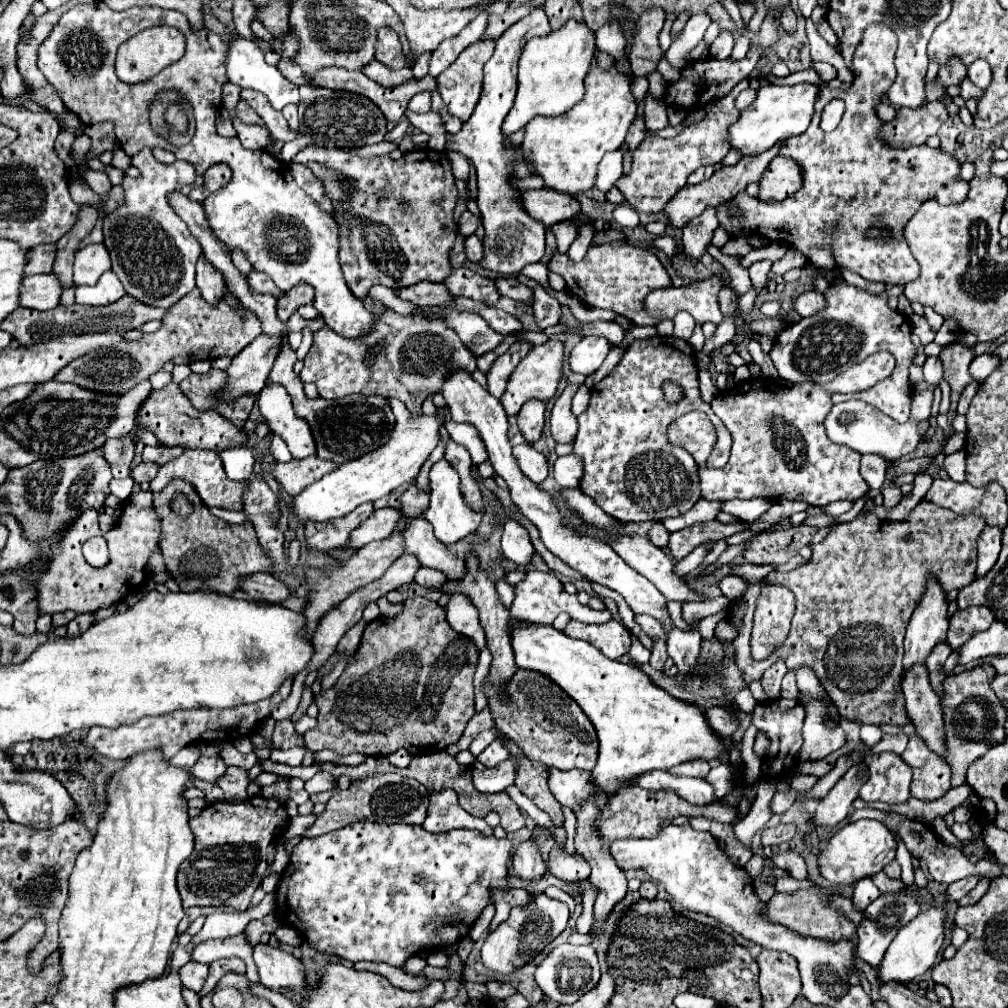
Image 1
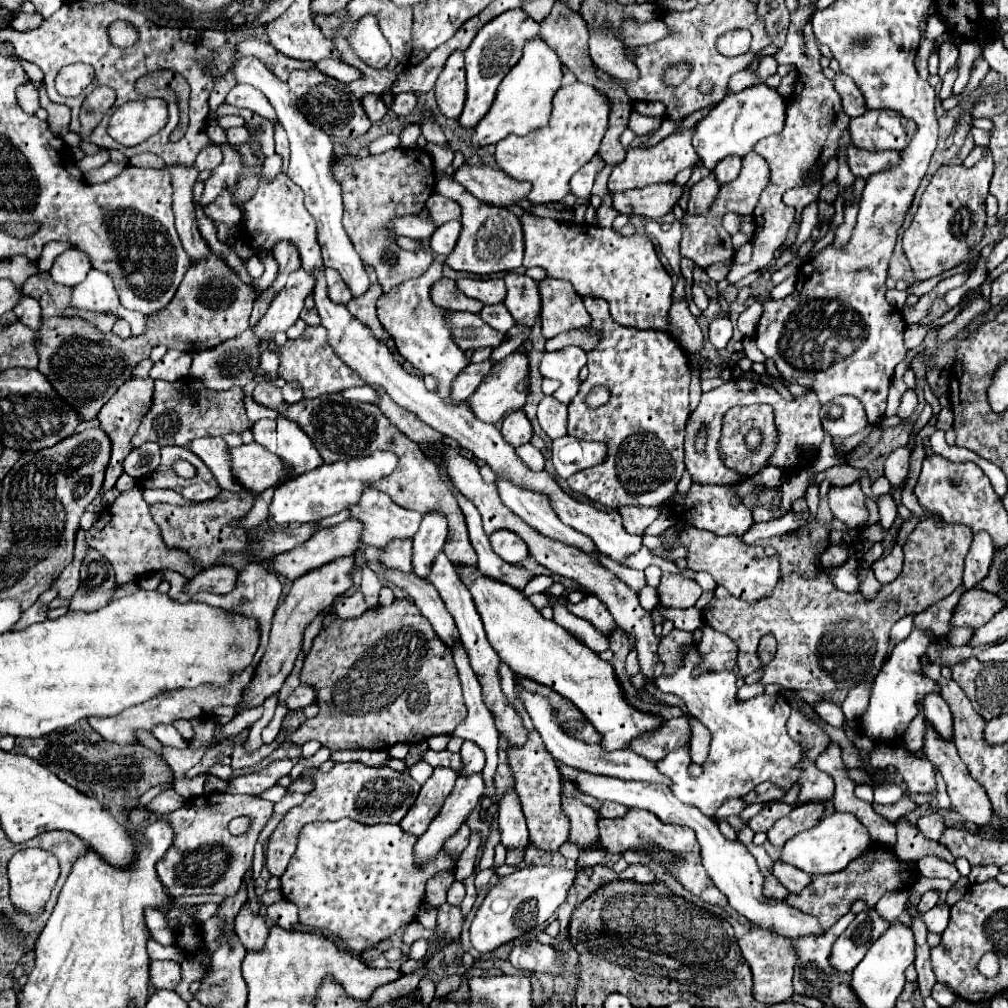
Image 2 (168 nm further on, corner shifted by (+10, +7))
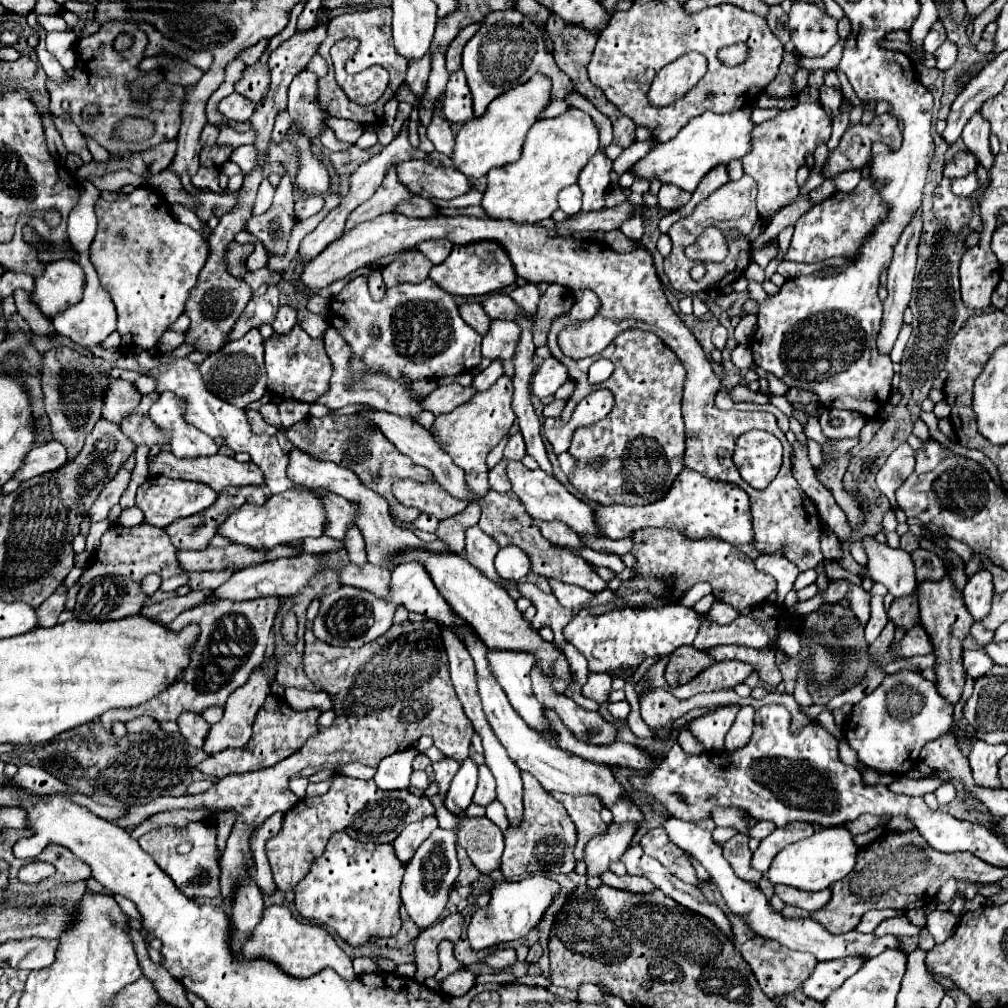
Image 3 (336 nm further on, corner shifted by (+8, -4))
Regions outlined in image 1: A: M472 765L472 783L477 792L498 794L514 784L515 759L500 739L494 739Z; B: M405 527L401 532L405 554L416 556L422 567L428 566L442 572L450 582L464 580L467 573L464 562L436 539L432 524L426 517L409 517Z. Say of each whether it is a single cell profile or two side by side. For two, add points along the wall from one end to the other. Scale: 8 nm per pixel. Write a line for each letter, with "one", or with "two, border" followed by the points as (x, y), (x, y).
A: two, border (509, 757), (491, 767), (477, 761)
B: one

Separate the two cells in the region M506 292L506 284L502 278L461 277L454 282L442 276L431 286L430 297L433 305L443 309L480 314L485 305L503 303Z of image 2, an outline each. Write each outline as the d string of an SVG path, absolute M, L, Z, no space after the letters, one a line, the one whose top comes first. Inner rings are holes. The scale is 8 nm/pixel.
M445 276L438 278L438 281L431 286L430 297L433 305L458 312L467 311L480 314L482 308L485 307L482 301L466 297L456 287L456 282Z
M461 277L456 281L456 287L466 297L482 301L485 305L503 303L506 297L506 284L502 278L472 279Z

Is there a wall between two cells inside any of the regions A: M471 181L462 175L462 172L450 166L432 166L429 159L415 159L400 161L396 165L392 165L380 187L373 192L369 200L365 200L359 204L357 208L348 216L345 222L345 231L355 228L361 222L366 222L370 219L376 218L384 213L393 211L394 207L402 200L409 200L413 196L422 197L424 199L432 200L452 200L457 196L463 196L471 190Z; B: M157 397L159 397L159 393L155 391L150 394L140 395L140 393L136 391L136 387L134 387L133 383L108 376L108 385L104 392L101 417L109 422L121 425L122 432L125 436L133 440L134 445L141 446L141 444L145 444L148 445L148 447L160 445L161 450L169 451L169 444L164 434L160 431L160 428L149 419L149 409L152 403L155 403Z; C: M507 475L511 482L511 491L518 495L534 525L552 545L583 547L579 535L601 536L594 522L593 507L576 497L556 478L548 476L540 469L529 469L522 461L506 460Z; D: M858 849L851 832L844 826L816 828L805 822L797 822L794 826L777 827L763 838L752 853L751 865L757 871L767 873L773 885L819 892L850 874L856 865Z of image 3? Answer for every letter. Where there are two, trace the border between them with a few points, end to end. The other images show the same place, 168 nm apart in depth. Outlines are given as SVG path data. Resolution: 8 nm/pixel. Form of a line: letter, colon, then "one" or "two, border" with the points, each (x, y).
A: two, border (395, 165), (397, 179), (413, 195)
B: two, border (142, 395), (132, 410), (121, 424)
C: two, border (532, 518), (559, 520), (578, 535)
D: two, border (816, 828), (807, 837), (786, 845), (771, 860), (767, 872)

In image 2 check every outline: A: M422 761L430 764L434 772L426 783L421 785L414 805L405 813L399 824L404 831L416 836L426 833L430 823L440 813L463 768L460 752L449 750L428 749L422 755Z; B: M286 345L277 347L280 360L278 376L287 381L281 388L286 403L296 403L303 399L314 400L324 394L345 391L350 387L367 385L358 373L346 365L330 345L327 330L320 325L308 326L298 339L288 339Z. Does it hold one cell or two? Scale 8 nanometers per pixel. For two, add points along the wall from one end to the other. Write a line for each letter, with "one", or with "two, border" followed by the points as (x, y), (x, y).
A: two, border (434, 768), (436, 766), (448, 766), (459, 775)
B: two, border (287, 382), (295, 381), (301, 387), (304, 398)

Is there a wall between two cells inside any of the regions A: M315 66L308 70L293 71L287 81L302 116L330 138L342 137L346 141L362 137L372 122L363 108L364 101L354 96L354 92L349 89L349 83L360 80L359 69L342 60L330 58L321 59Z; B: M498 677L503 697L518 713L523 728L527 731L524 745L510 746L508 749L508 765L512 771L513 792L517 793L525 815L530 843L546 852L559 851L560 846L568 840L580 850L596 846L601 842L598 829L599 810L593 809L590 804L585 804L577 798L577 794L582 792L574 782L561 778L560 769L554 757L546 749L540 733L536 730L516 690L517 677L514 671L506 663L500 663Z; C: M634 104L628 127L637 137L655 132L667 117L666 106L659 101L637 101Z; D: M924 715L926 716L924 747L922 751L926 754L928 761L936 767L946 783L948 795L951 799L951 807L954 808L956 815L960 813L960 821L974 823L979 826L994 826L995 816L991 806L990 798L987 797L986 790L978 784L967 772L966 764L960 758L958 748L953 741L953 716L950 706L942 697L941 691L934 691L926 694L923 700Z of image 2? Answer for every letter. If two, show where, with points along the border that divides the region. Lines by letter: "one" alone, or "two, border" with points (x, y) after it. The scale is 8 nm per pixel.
A: two, border (316, 67), (322, 72), (348, 84)
B: two, border (561, 778), (560, 805), (568, 822), (567, 837), (569, 839)
C: two, border (633, 109), (635, 108), (641, 114), (658, 117), (661, 120)
D: two, border (926, 720), (942, 736), (952, 740)

